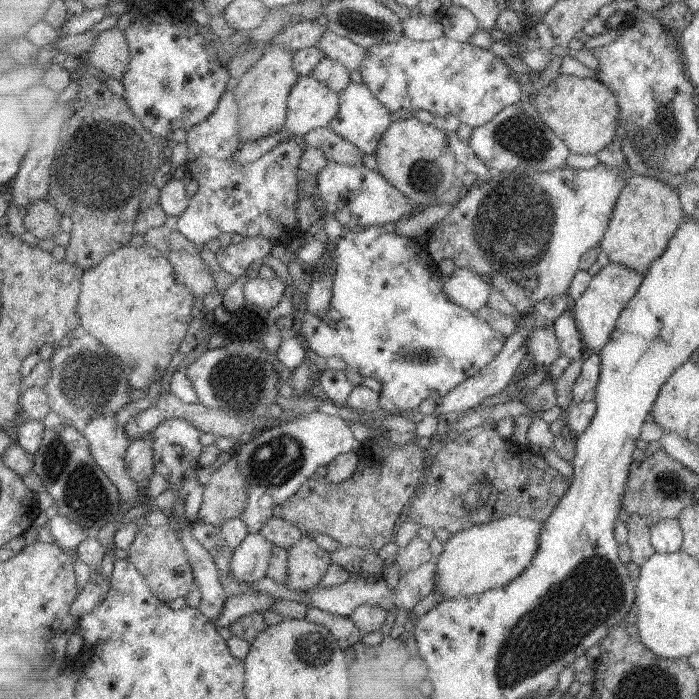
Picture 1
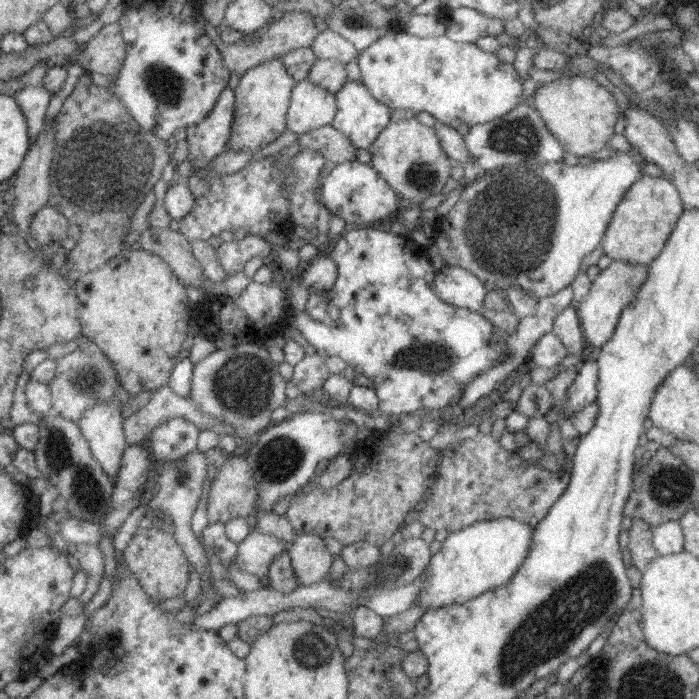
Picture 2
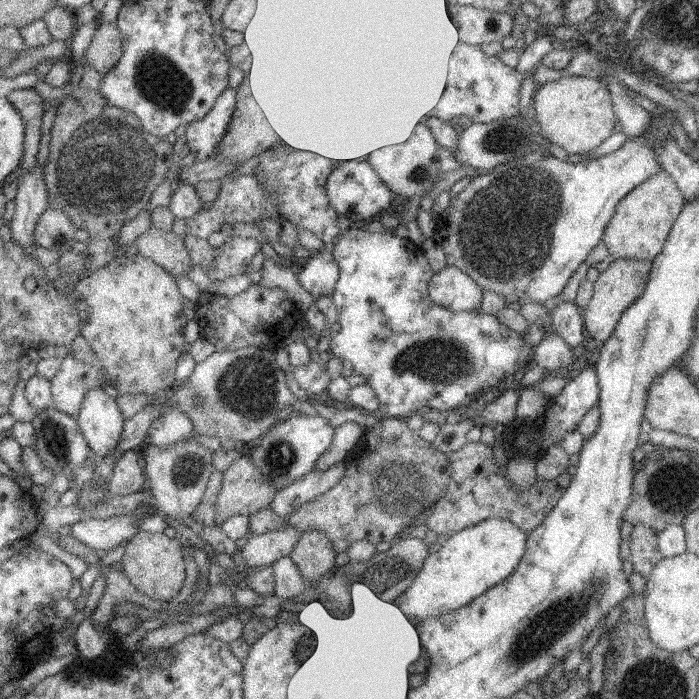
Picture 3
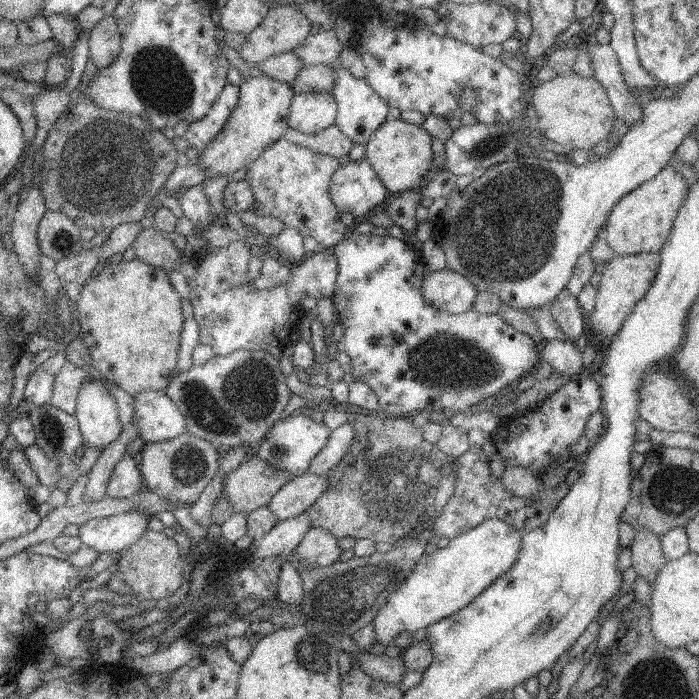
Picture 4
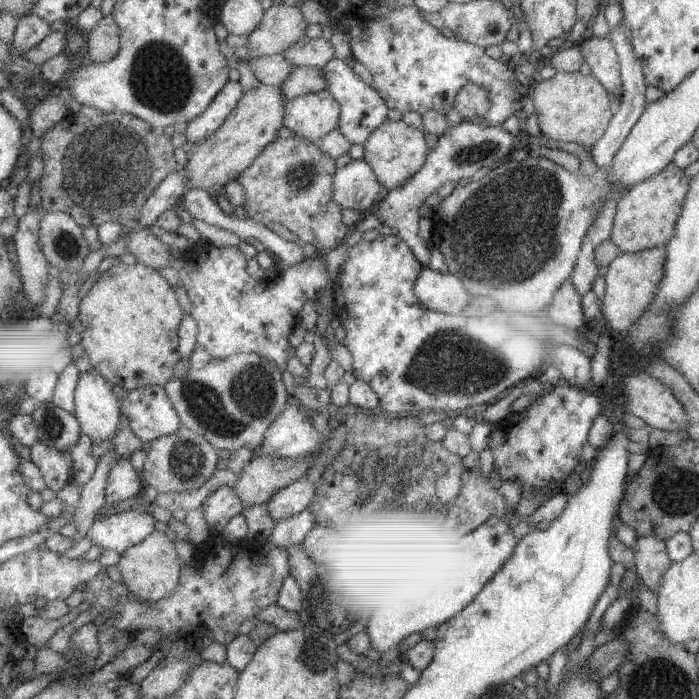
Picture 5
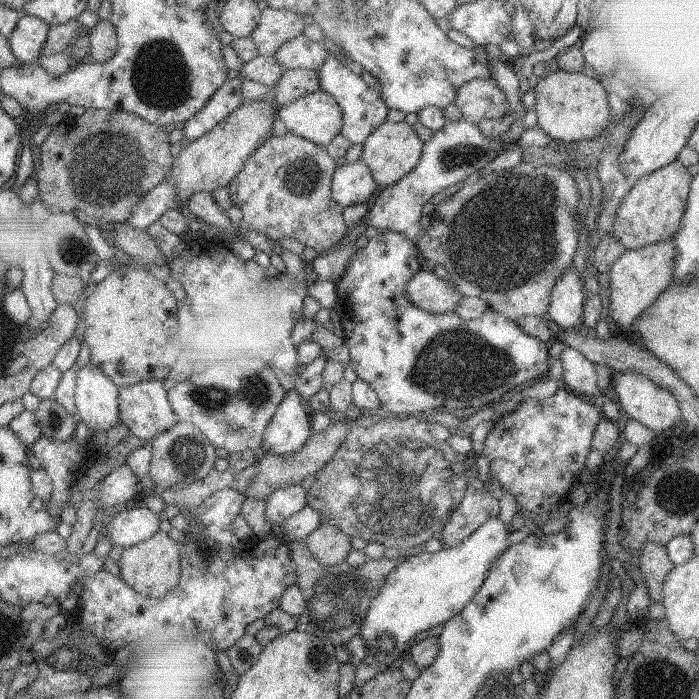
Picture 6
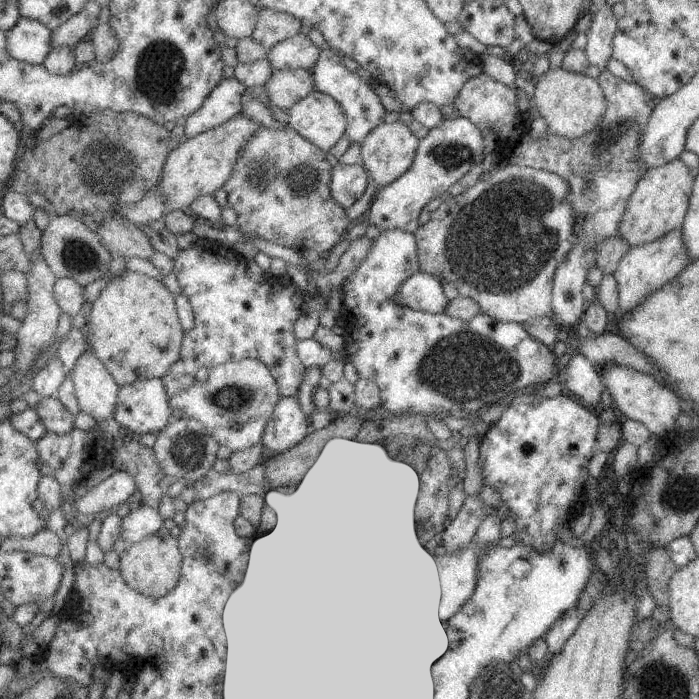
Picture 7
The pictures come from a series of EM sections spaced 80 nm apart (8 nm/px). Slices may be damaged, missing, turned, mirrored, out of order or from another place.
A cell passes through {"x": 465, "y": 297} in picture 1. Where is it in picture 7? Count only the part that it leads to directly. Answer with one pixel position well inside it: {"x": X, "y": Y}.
{"x": 423, "y": 293}

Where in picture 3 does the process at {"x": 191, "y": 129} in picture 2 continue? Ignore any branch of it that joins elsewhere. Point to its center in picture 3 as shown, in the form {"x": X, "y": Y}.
{"x": 203, "y": 137}

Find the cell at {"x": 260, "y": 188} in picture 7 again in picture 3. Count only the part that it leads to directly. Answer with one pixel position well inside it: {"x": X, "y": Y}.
{"x": 293, "y": 178}

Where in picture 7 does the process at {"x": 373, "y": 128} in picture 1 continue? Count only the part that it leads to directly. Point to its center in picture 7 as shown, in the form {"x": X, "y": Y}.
{"x": 362, "y": 108}

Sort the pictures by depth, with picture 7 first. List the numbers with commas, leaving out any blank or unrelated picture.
7, 6, 5, 4, 3, 2, 1

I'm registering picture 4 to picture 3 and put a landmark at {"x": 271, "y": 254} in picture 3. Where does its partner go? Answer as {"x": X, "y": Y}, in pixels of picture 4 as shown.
{"x": 271, "y": 254}

